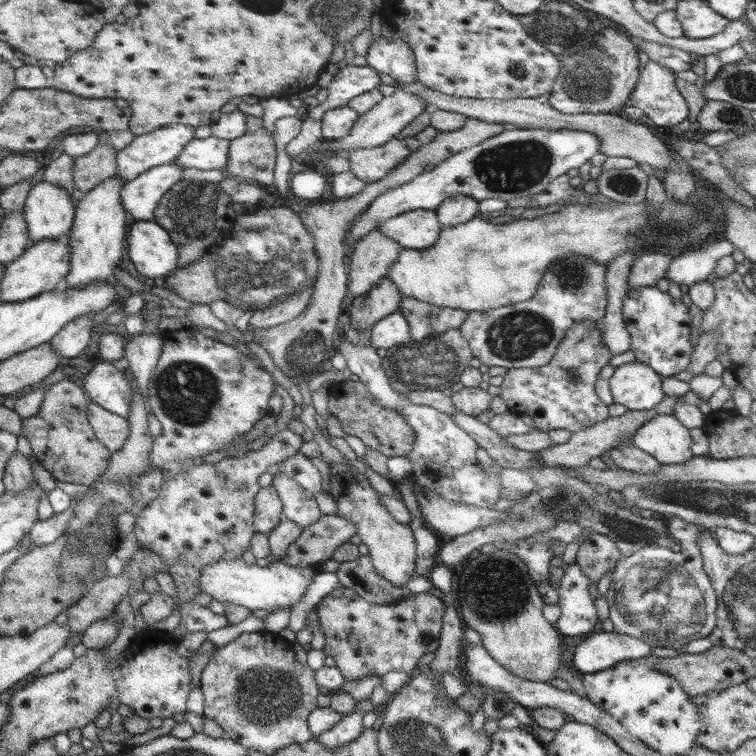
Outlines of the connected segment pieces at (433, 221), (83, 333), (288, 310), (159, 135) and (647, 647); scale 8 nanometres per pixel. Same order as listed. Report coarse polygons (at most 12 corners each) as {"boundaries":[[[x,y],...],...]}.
{"boundaries":[[[418,209],[378,221],[375,228],[402,249],[434,246],[436,211]],[[93,316],[68,323],[50,340],[61,358],[76,358],[90,342]],[[313,287],[264,310],[254,310],[249,326],[272,328],[302,315]],[[167,125],[135,136],[118,152],[126,183],[175,163],[195,128]],[[614,632],[576,647],[571,667],[594,674],[653,656],[652,645]]]}

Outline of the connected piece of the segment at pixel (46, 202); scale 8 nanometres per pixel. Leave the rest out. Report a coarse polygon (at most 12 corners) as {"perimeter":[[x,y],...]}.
{"perimeter":[[46,181],[21,208],[30,244],[66,239],[76,205],[66,188]]}

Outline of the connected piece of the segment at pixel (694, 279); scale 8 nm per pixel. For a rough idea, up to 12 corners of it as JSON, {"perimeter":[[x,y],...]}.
{"perimeter":[[723,236],[673,259],[666,279],[706,281],[735,246]]}

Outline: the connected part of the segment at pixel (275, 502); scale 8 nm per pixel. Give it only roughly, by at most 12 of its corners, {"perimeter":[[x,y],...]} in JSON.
{"perimeter":[[274,485],[255,496],[255,532],[267,535],[283,517]]}

